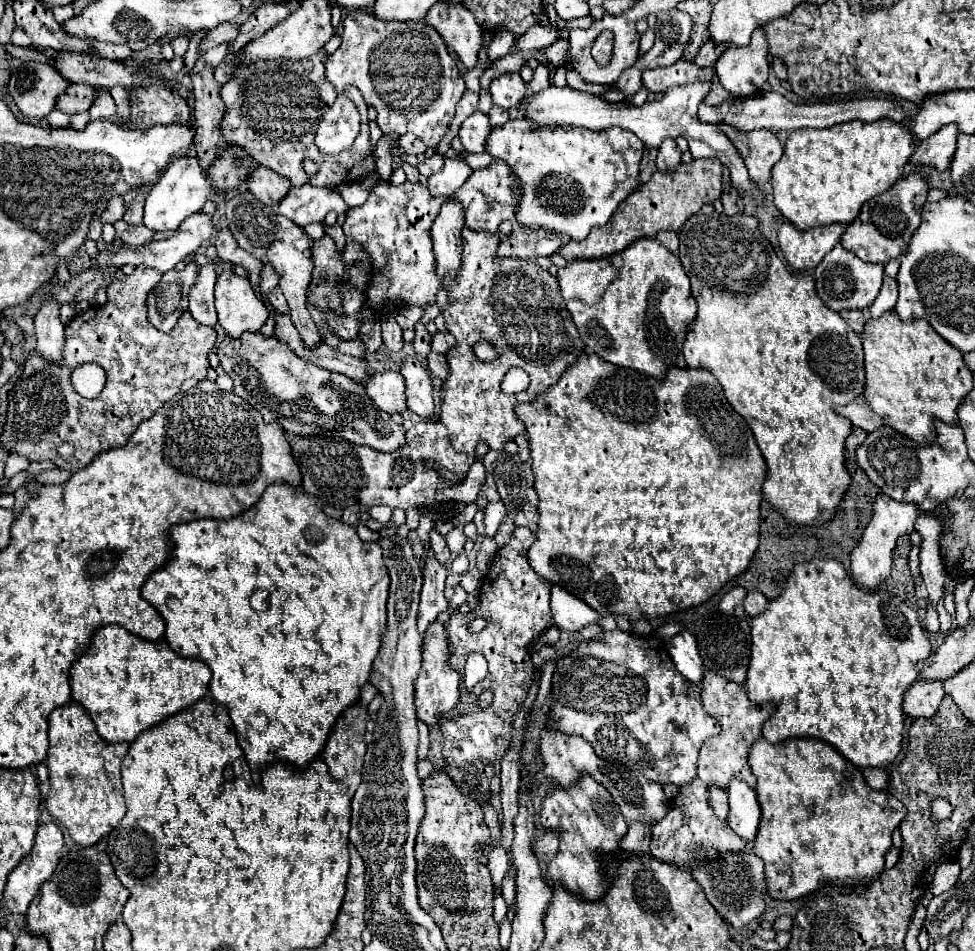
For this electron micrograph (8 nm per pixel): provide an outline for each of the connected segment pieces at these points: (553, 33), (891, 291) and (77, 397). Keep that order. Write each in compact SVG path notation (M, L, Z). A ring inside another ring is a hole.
M535 24L517 40L515 46L519 46L521 52L529 52L529 50L537 50L537 48L543 48L543 46L551 46L553 42L559 40L559 32L561 32L559 26Z
M885 276L879 296L877 296L875 302L869 306L871 318L879 318L883 312L893 310L893 308L895 308L895 302L897 302L897 280Z
M137 266L133 274L121 280L113 280L107 286L107 302L103 306L91 306L89 310L79 312L65 326L65 348L63 348L61 364L47 364L37 352L29 354L29 358L25 360L23 374L19 376L19 380L9 392L7 422L3 426L3 436L1 436L3 448L7 448L9 452L23 454L31 462L49 458L57 464L57 468L77 472L79 468L87 466L97 454L111 448L125 446L143 420L149 420L165 402L169 402L181 392L191 390L195 384L207 378L207 368L209 368L207 356L215 348L217 332L193 320L189 310L183 312L183 316L179 316L175 328L169 334L163 334L155 326L151 326L147 320L147 296L159 280L161 274L147 266ZM87 362L99 364L107 374L105 388L93 400L87 400L81 394L77 394L69 378L71 370ZM65 442L75 446L75 454L71 460L61 458L57 452L57 448Z

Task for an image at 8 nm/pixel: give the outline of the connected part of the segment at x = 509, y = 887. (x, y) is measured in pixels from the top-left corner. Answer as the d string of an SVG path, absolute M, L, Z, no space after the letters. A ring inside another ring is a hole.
M511 858L511 870L507 874L507 878L503 880L503 886L501 886L501 892L503 892L503 898L507 900L509 906L515 906L515 868L513 868L513 858Z

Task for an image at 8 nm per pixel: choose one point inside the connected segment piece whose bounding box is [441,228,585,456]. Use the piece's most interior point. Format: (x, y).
(515, 304)

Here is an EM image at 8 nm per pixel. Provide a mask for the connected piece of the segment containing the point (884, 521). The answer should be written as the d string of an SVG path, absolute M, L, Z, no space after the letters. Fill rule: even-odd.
M883 494L877 496L877 500L873 504L873 518L871 518L869 526L865 528L859 544L851 552L851 572L853 572L853 580L859 586L877 588L877 586L881 586L881 582L885 582L885 578L891 574L893 548L895 548L897 538L911 534L915 530L915 522L919 516L923 516L923 512L921 512L921 508L915 508L915 504L903 504L903 502L891 500L889 496L883 496Z

